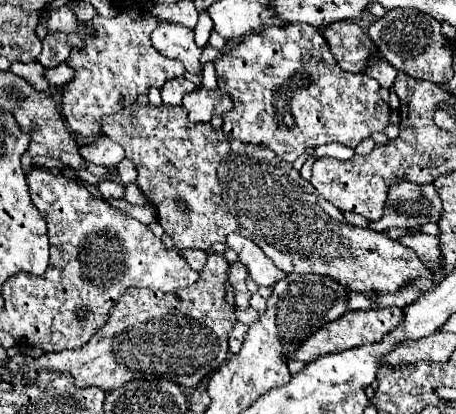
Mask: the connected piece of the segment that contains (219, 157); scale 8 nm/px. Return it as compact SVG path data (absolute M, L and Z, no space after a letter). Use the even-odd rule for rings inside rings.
M134 103L104 117L102 131L124 145L126 157L138 171L138 187L156 209L156 219L174 239L178 249L208 249L216 241L224 243L228 233L240 233L262 247L274 265L284 273L318 273L360 293L396 293L402 285L416 277L430 279L430 269L418 261L416 253L402 247L398 241L392 241L384 233L372 233L370 229L350 225L340 209L324 201L312 183L304 181L300 173L290 163L282 161L274 151L228 137L222 129L214 129L210 123L190 123L182 105L154 107ZM176 197L188 203L186 213L176 207Z

